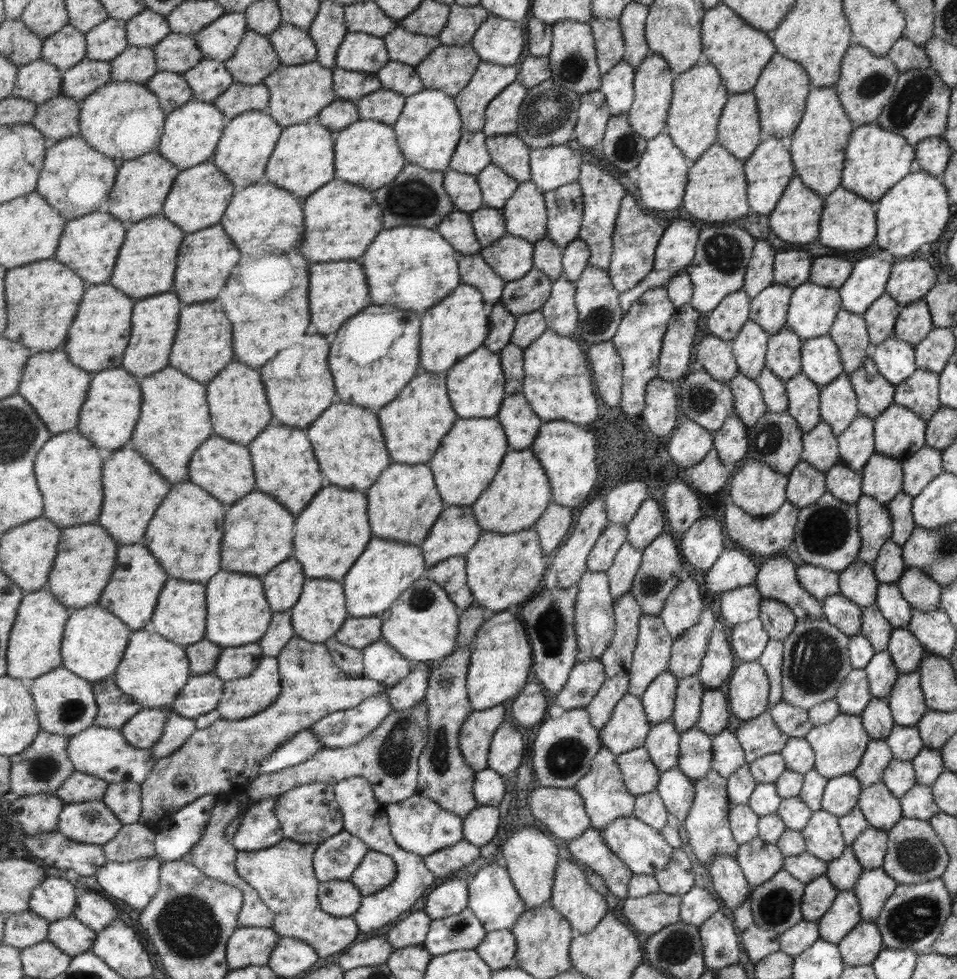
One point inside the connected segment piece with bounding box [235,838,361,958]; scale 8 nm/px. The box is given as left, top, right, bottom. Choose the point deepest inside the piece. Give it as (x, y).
(284, 876)

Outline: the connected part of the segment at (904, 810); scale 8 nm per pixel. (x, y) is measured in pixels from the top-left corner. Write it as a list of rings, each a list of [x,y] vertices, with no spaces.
[[[915,783],[898,801],[901,817],[927,821],[939,812],[933,802],[930,786]]]

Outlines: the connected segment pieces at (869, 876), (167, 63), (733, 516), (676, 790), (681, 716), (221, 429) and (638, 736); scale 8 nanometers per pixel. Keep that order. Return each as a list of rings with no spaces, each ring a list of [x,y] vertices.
[[[882,868],[861,871],[852,892],[859,905],[860,920],[875,920],[885,900],[895,889],[896,883]]]
[[[172,32],[154,50],[159,71],[184,74],[204,59],[194,35]]]
[[[788,500],[775,513],[763,517],[749,515],[733,501],[727,502],[724,510],[725,527],[727,527],[729,532],[732,545],[748,550],[749,553],[759,554],[759,556],[769,556],[769,554],[783,552],[791,544],[793,526],[796,526],[795,516],[799,516],[799,508],[793,506]]]
[[[672,768],[661,774],[660,785],[656,789],[668,807],[668,812],[684,825],[696,800],[696,783],[680,768]]]
[[[698,675],[680,681],[677,689],[676,709],[671,720],[681,733],[696,726],[701,718],[702,701],[707,687]]]
[[[233,362],[233,366],[227,366],[209,384],[209,404],[215,426],[214,432],[219,436],[225,434],[225,438],[233,442],[241,442],[243,446],[255,441],[273,420],[261,374],[255,368],[249,368],[247,364],[241,362]]]
[[[627,693],[614,710],[612,720],[600,730],[602,744],[619,756],[630,750],[645,747],[652,724],[644,709],[642,697]]]

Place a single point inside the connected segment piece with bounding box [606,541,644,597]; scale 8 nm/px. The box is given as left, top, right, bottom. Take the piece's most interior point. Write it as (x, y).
(627, 563)

